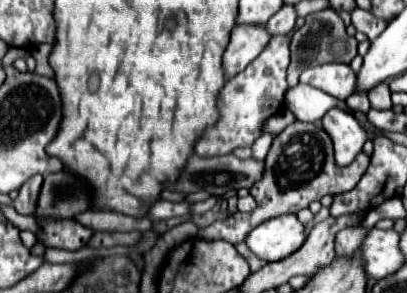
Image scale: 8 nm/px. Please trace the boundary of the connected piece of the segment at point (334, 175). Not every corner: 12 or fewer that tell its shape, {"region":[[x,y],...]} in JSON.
{"region":[[316,124],[284,128],[254,188],[254,212],[198,230],[238,244],[254,226],[352,190],[360,152],[340,168]]}

